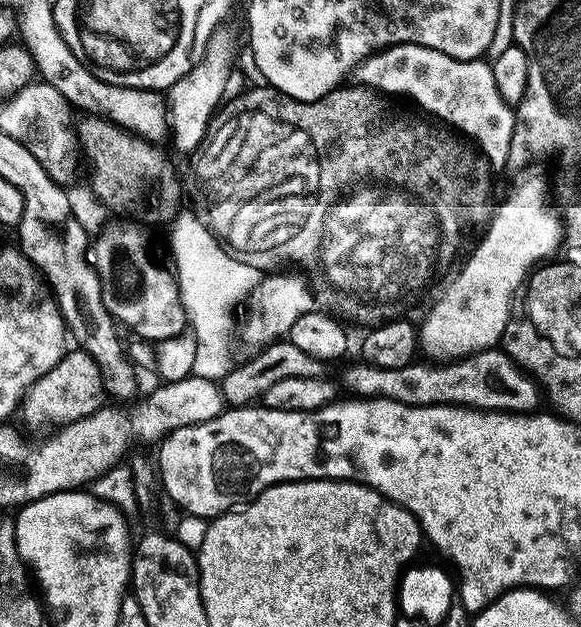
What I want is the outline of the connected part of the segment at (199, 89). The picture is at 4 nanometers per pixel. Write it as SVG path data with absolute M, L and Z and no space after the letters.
M220 30L218 46L206 46L204 57L193 63L191 70L172 84L166 103L169 107L170 134L176 147L184 152L192 151L205 141L211 120L225 99L232 70L235 71L238 43L228 30Z

